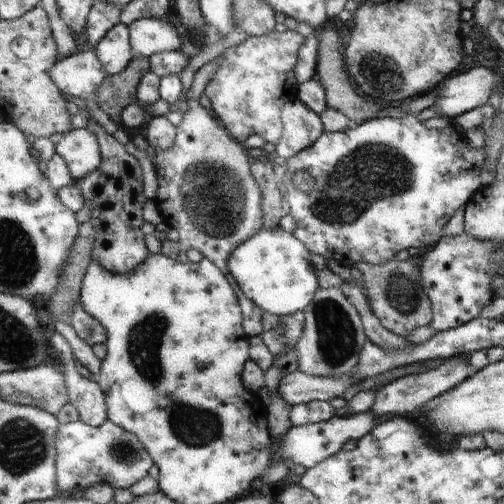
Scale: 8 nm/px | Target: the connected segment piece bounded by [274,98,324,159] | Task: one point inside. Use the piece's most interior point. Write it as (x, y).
(301, 126)

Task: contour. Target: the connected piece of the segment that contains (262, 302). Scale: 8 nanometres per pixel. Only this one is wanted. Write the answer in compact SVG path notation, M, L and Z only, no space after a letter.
M281 227L264 228L251 236L232 255L232 276L242 292L263 311L283 317L303 311L318 290L318 274L312 263L311 249Z

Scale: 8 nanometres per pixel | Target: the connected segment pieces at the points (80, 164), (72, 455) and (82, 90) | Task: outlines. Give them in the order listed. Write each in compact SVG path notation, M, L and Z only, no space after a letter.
M90 126L66 133L57 143L57 152L70 165L77 183L103 166L103 148Z
M112 419L101 427L93 427L82 420L61 424L57 447L60 496L84 496L86 488L92 483L106 483L115 489L129 489L136 482L144 480L152 472L152 465L157 464L151 452L148 452L147 445L136 433L122 428Z
M90 50L60 59L51 75L64 94L80 98L95 98L108 76L98 53Z

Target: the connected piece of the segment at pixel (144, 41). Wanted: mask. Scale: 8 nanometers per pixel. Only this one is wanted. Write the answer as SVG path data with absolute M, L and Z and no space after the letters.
M159 18L140 19L130 26L132 44L137 56L151 58L170 49L181 50L183 40L179 30Z

